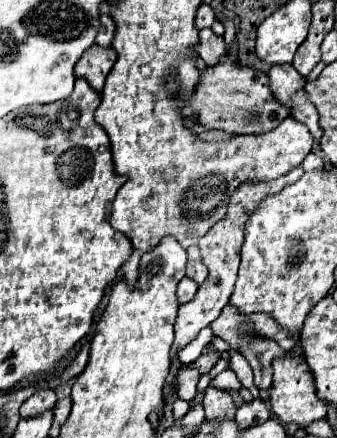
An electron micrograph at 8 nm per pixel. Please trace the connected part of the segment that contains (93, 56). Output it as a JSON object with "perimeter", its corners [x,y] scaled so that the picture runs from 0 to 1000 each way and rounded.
{"perimeter":[[[273,103],[273,112],[261,112],[249,121],[249,130],[237,130],[237,139],[226,144],[226,176],[249,176],[285,208],[303,208],[315,171],[326,167],[326,158],[344,144],[344,116],[332,107],[297,107],[297,103]]]}

